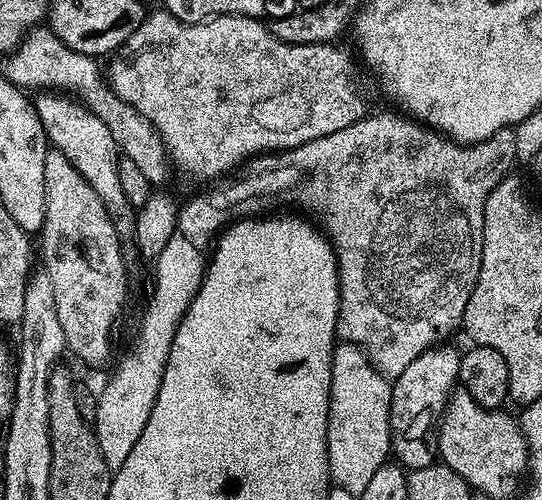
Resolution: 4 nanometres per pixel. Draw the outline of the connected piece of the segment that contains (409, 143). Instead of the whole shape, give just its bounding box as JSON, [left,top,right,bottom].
[294,113,516,380]

